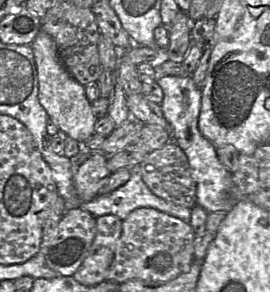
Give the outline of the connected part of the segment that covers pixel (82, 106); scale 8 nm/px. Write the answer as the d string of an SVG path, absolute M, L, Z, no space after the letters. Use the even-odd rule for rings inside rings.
M40 31L31 43L38 73L38 99L48 117L58 126L61 133L79 143L84 143L94 132L96 118L85 93L85 86L77 82L64 67L57 47L48 34Z

